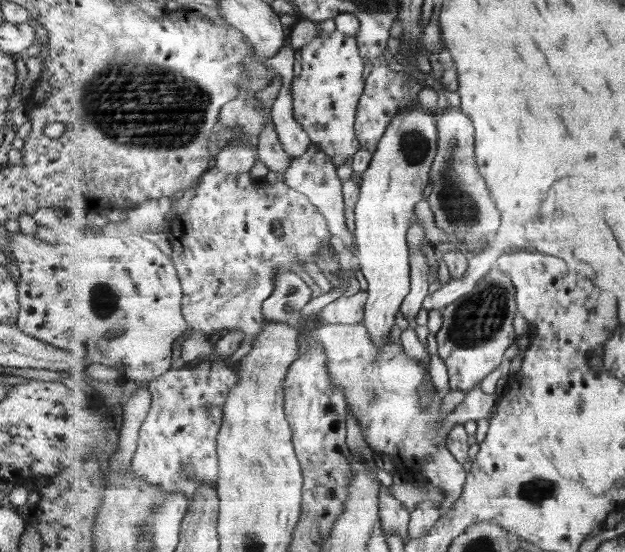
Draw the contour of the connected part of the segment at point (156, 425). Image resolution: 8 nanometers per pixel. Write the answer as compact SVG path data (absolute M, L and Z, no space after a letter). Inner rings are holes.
M227 359L204 360L192 366L169 370L165 375L149 383L152 406L140 431L138 448L132 469L141 479L161 487L163 491L182 491L190 500L200 485L208 483L217 488L219 477L218 435L224 424L224 407L230 390L239 383L239 374L231 369ZM183 465L193 469L192 478L183 476Z

